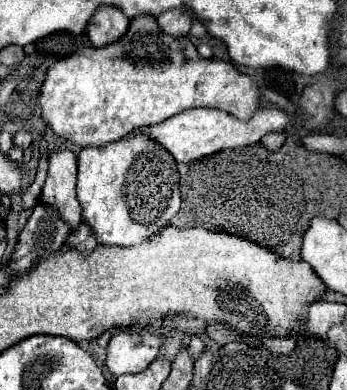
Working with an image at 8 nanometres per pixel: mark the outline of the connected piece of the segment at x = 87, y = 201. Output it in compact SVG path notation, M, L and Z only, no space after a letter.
M133 135L129 139L119 139L115 143L107 143L103 147L85 147L77 155L79 163L79 179L77 179L77 199L81 205L81 219L87 223L99 245L139 245L161 233L171 219L179 213L181 197L179 197L179 173L177 161L157 145L155 141Z

